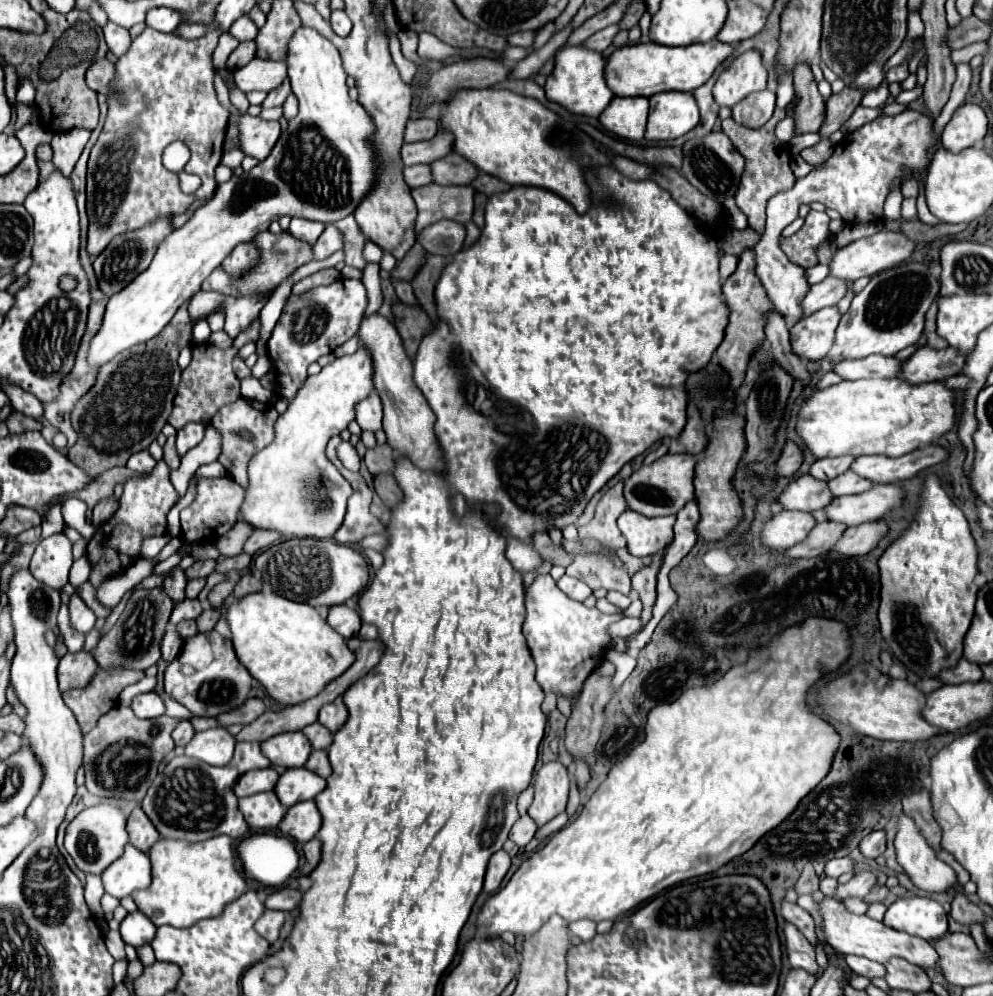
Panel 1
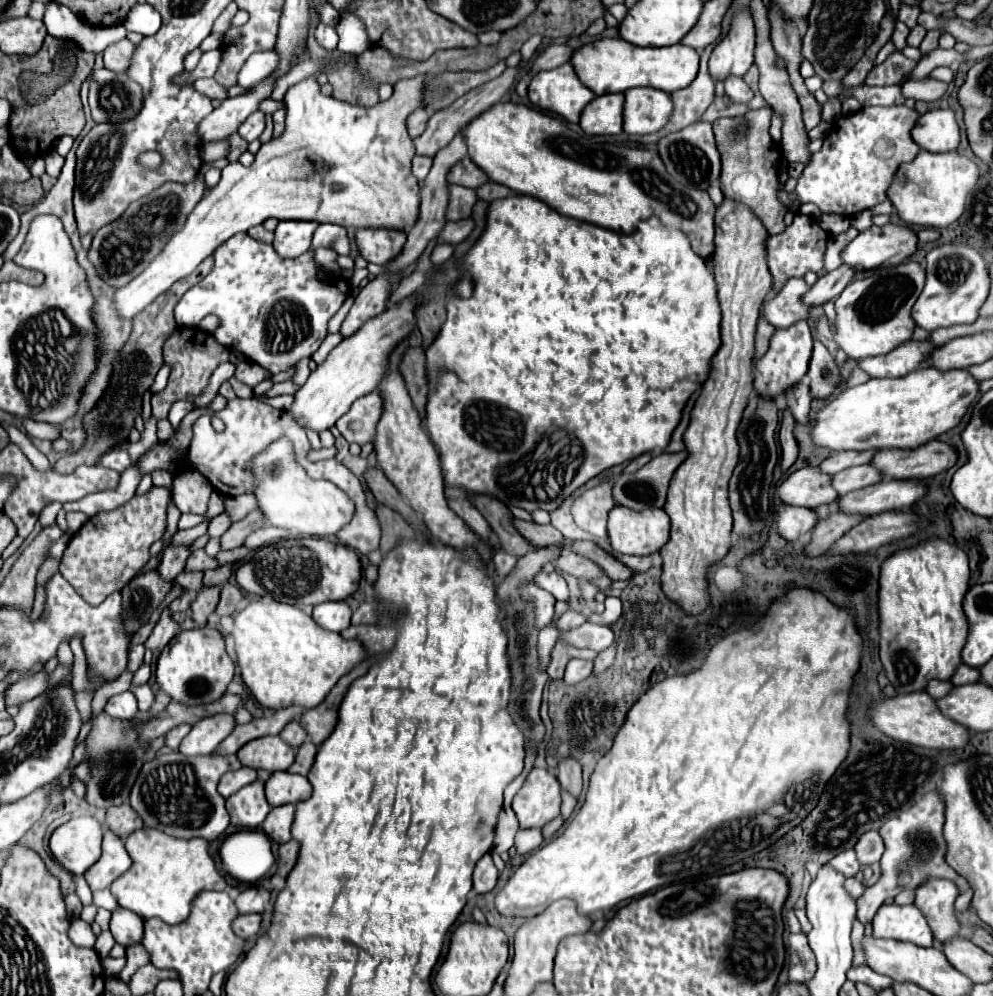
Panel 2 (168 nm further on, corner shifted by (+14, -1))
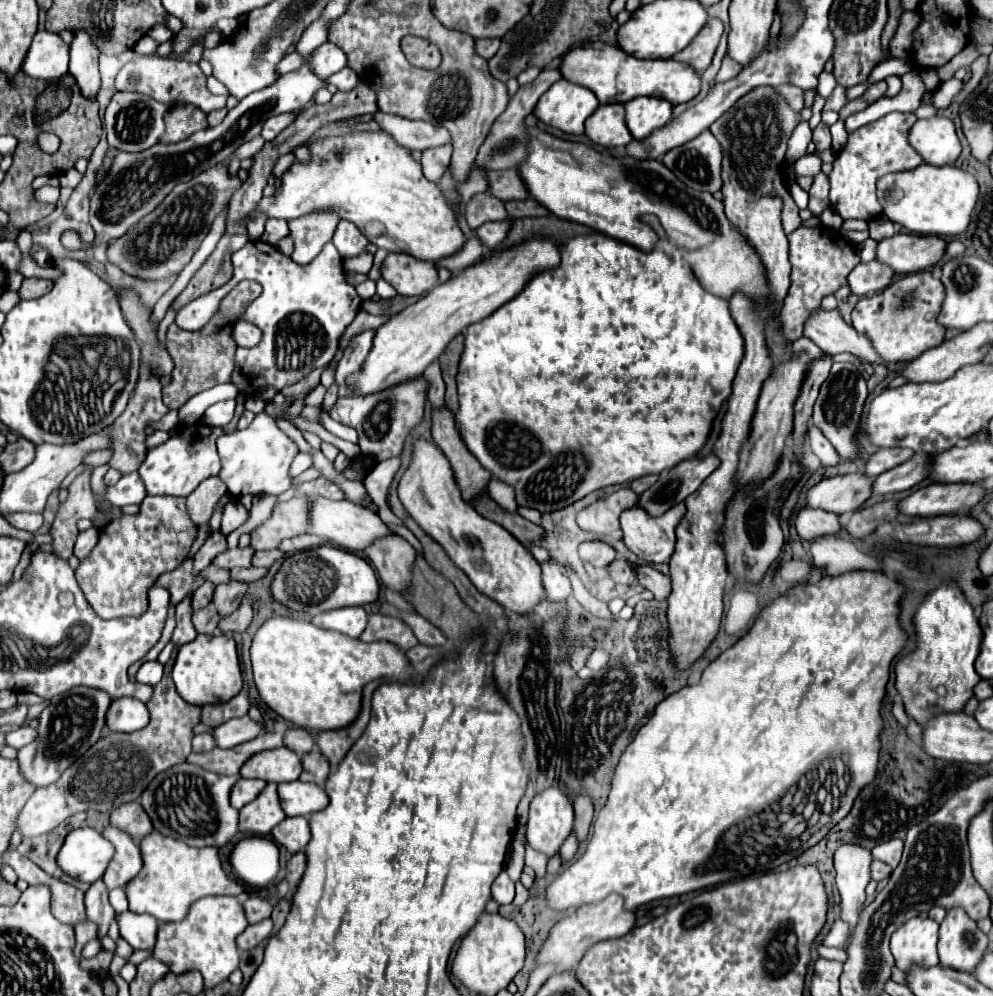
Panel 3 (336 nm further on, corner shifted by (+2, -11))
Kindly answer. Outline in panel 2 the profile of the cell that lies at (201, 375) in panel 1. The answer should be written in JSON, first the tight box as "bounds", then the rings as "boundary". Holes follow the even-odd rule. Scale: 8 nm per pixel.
{"bounds":[151,327,229,419],"boundary":[[[179,327],[175,329],[175,333],[165,341],[163,345],[163,357],[165,363],[171,365],[171,375],[169,375],[169,383],[163,391],[153,393],[151,397],[151,407],[153,407],[153,417],[159,419],[167,419],[167,413],[171,409],[171,405],[175,401],[191,401],[195,403],[195,399],[205,391],[205,387],[209,385],[209,377],[213,375],[213,371],[217,369],[219,363],[229,361],[229,349],[219,345],[215,341],[215,337],[211,333],[201,331],[199,327]]]}

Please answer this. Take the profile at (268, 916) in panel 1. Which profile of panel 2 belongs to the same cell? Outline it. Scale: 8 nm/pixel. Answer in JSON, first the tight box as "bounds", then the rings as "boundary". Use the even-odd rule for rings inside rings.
{"bounds":[233,915,261,939],"boundary":[[[239,915],[233,921],[233,933],[237,933],[241,939],[255,937],[259,933],[259,923],[261,915]]]}

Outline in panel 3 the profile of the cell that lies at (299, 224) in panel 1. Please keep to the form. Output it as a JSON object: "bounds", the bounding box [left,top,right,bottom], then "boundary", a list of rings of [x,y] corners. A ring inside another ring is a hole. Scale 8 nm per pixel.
{"bounds":[289,211,341,265],"boundary":[[[313,211],[301,215],[289,223],[291,237],[295,239],[295,251],[291,259],[299,265],[307,265],[317,257],[321,247],[331,241],[337,223],[341,221],[337,211]]]}

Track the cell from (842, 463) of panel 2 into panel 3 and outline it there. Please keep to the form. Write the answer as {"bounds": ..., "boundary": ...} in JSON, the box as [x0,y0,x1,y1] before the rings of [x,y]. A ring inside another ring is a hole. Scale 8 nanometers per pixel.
{"bounds":[865,447,913,477],"boundary":[[[893,447],[893,449],[879,449],[869,461],[867,461],[867,471],[865,475],[869,477],[877,477],[901,463],[905,463],[907,459],[913,457],[913,451],[909,449],[901,449],[901,447]]]}

